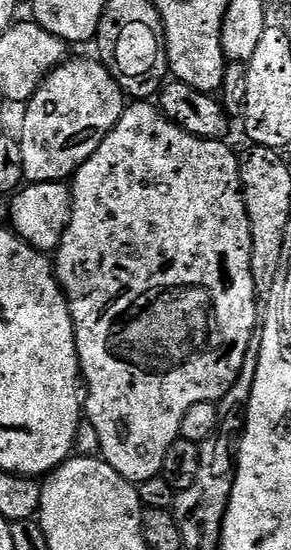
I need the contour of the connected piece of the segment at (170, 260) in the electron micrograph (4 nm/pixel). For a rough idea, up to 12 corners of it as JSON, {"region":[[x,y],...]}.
{"region":[[124,106],[53,266],[136,485],[261,319],[239,155]]}

